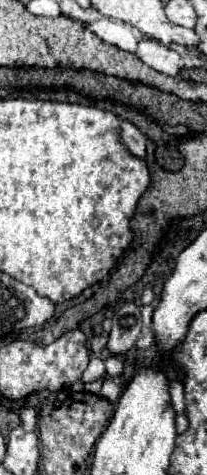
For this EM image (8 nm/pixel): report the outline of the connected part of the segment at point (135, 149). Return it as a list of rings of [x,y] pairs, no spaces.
[[[123,121],[121,123],[121,139],[123,143],[129,147],[129,151],[135,155],[135,157],[143,157],[145,155],[145,135],[131,123],[131,121]]]

